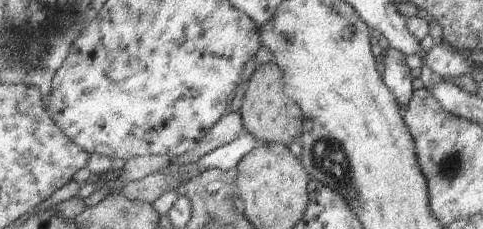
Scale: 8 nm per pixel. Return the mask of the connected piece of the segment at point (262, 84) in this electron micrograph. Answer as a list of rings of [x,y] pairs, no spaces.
[[[274,62],[257,67],[249,82],[249,89],[240,109],[245,129],[262,144],[292,145],[301,140],[305,128],[305,116],[298,103],[285,92],[285,76],[282,69]]]

